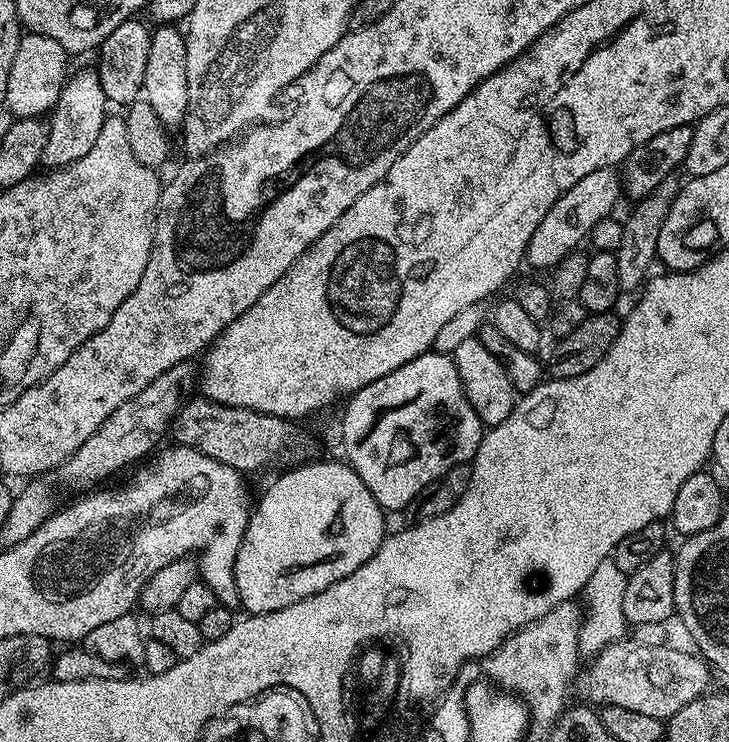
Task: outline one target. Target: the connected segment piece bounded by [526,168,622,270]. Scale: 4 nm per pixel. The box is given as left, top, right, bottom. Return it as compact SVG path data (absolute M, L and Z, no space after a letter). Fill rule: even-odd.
M613 169L594 170L594 174L586 174L582 182L574 182L574 186L554 202L551 210L540 217L538 230L534 230L528 243L527 263L545 270L555 268L579 249L576 247L595 230L596 224L602 223L615 210L619 200L622 200L622 180Z

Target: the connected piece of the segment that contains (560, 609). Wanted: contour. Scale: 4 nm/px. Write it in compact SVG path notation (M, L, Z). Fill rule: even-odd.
M559 604L550 614L513 632L489 656L483 657L484 676L503 691L519 697L527 705L532 720L537 716L540 720L557 720L569 703L570 681L582 664L579 650L582 608L577 604Z

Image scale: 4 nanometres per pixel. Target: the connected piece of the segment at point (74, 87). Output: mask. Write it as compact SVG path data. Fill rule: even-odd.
M91 67L84 68L81 72L73 71L65 80L56 107L52 109L50 119L47 121L49 137L46 141L43 167L48 170L65 168L78 162L78 158L83 158L98 139L98 133L102 130L109 112L110 105L102 90L98 73Z

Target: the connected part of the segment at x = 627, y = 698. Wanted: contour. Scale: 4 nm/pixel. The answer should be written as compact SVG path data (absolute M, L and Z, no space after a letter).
M623 638L606 646L579 669L574 680L575 691L577 688L592 706L622 706L667 721L668 717L678 714L682 706L709 691L710 665L695 651L683 652L660 643L642 644L632 638Z

